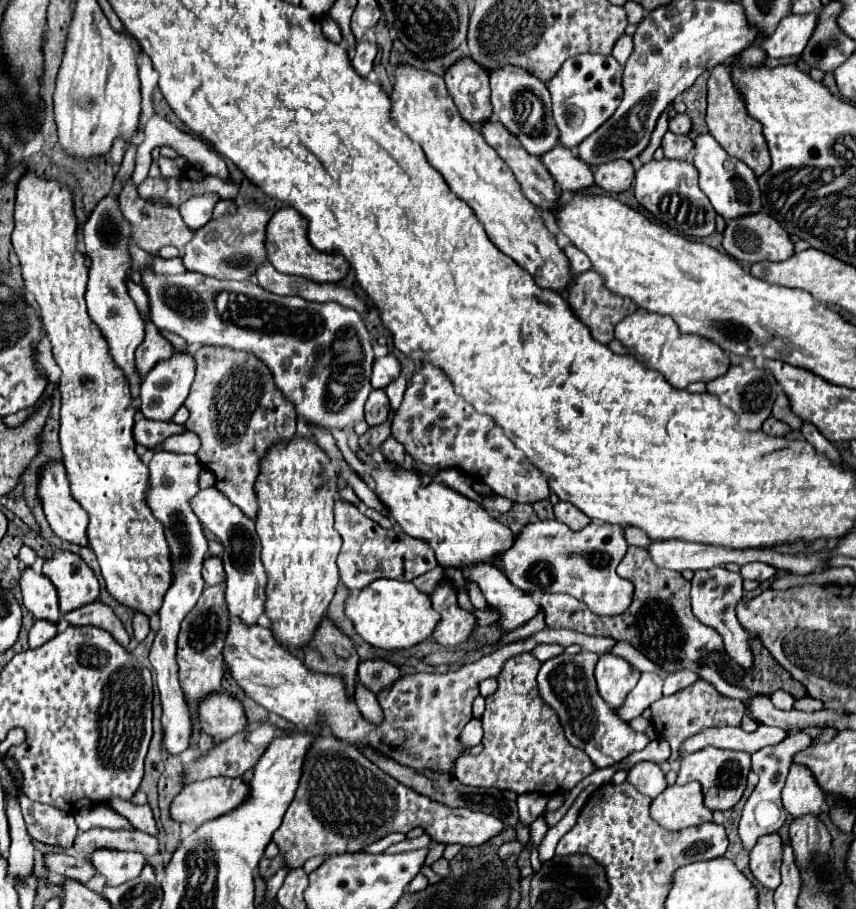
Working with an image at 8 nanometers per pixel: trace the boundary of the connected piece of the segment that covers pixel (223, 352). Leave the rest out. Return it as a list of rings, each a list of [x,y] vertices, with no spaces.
[[[205,346],[195,352],[195,362],[197,374],[185,400],[191,418],[185,426],[201,438],[197,458],[215,474],[215,486],[255,518],[259,512],[255,496],[259,464],[271,446],[291,442],[295,436],[295,408],[275,388],[269,368],[247,352]]]

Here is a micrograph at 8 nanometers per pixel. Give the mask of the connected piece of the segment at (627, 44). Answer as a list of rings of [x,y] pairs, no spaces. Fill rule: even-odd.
[[[623,34],[617,42],[615,42],[615,48],[613,48],[613,56],[615,56],[615,60],[619,62],[619,64],[625,64],[625,60],[629,58],[629,54],[631,54],[631,50],[633,50],[633,40],[631,40],[631,36],[627,36],[627,34]]]

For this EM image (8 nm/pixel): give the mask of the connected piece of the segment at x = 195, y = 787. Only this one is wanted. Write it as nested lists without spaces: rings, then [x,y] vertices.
[[[211,778],[183,788],[171,804],[171,818],[177,822],[203,824],[239,808],[249,796],[249,782],[243,778]]]

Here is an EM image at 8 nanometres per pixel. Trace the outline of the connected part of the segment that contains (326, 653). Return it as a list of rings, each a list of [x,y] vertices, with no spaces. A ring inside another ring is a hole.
[[[329,618],[321,622],[313,640],[303,648],[303,662],[309,670],[339,676],[345,682],[345,692],[353,700],[357,684],[359,656],[355,644],[343,632],[339,632]]]

